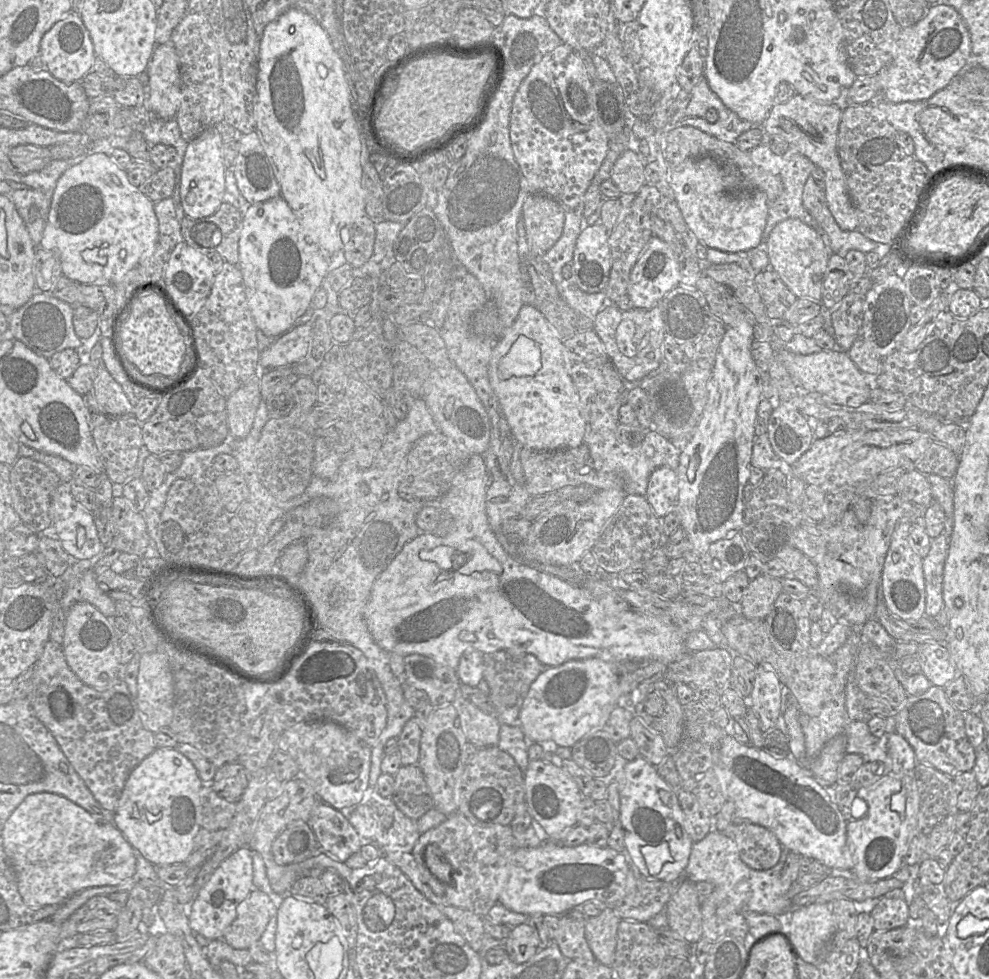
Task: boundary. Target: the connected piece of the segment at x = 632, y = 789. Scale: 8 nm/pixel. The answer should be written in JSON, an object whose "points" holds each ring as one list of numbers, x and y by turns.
{"points":[[644,757,626,762,621,773,619,787,620,826,624,830,625,850,631,858,631,866,644,878,657,881,673,881,684,875,693,841,686,827,684,814,676,791,657,773,656,766]]}

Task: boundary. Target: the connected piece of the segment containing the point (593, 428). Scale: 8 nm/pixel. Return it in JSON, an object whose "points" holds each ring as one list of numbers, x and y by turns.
{"points":[[617,402,601,416,586,421,586,430,583,444,587,445,591,455,590,466,580,469,579,485,588,485,597,490,607,490,623,487,627,494,645,496,649,477,652,472,661,466,674,470,679,465,680,447,669,438,656,431,650,430,644,440,636,445,629,446,622,443,617,437,619,424,618,411,623,402]]}

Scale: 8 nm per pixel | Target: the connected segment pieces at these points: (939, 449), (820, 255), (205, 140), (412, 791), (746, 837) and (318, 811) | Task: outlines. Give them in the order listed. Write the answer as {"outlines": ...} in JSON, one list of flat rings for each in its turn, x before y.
{"outlines":[[[931,441,925,454,914,462,914,467,922,474,937,474,953,480,959,465,959,455,948,446]],[[796,218,777,223,765,241,770,269,776,272,782,282,797,298,820,301,822,282,831,254,818,232]],[[215,127,202,131,189,141,181,169,179,192,184,212,192,218,212,215,224,201,226,166,222,145,221,134]],[[418,765,401,766,394,775,392,799,407,817,418,820,433,808,433,798]],[[751,822,731,824,721,833,731,837,742,861,754,870,774,867,781,856,782,845,767,828]],[[318,801,309,821,321,850,331,854,340,862,359,852,361,838,348,819,330,805]]]}

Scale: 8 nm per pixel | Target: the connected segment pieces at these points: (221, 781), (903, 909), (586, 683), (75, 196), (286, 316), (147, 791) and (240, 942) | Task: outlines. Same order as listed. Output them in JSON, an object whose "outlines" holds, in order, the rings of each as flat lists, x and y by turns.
{"outlines":[[[228,763,217,768,212,788,230,802,237,802,248,784,249,774,240,763]],[[886,895,880,898,870,915,876,931,903,927,910,920,909,903,903,897]],[[600,658,571,660,546,668,531,684,520,710,521,729,529,742,554,742,558,746,573,747,590,732,601,729,622,696,619,685,618,663]],[[90,153,81,162,68,168,58,179,53,192,49,213,43,231,40,246,57,253,61,261,62,274,80,284,116,284,133,269,145,253,150,253,155,247,159,236,158,220,154,210,154,202,151,201,140,189,133,185,124,169,120,168,106,153]],[[281,195,262,203,251,204,243,215,238,266,256,327,268,337,278,337,291,329,309,307,315,292,322,287,329,273,331,255,304,233,290,206]],[[156,748,128,775,114,825,136,853,154,866,185,863,202,826,201,779,193,763,175,748]],[[258,889,237,907,237,916,225,931,222,940,235,949,248,949,259,944,272,913,270,896]]]}

